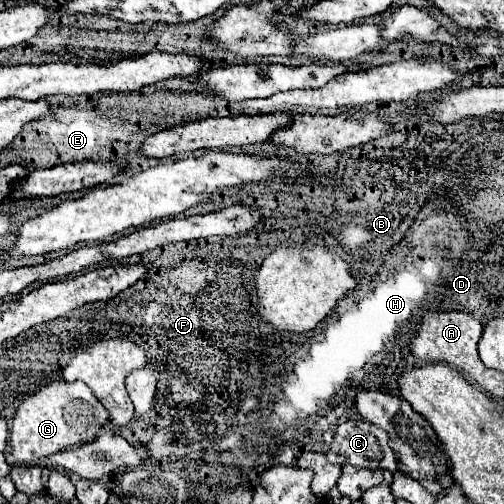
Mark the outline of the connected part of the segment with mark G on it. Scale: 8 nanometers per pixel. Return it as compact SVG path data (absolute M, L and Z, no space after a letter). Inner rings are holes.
M53 381L45 385L37 393L29 395L15 411L9 435L13 457L23 465L31 465L57 451L73 449L93 441L97 431L109 421L109 411L103 407L105 405L93 395L93 391L79 381Z

